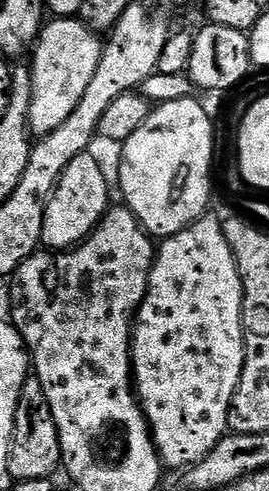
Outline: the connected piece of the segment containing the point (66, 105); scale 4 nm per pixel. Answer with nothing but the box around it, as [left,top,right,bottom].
[29,17,103,137]

